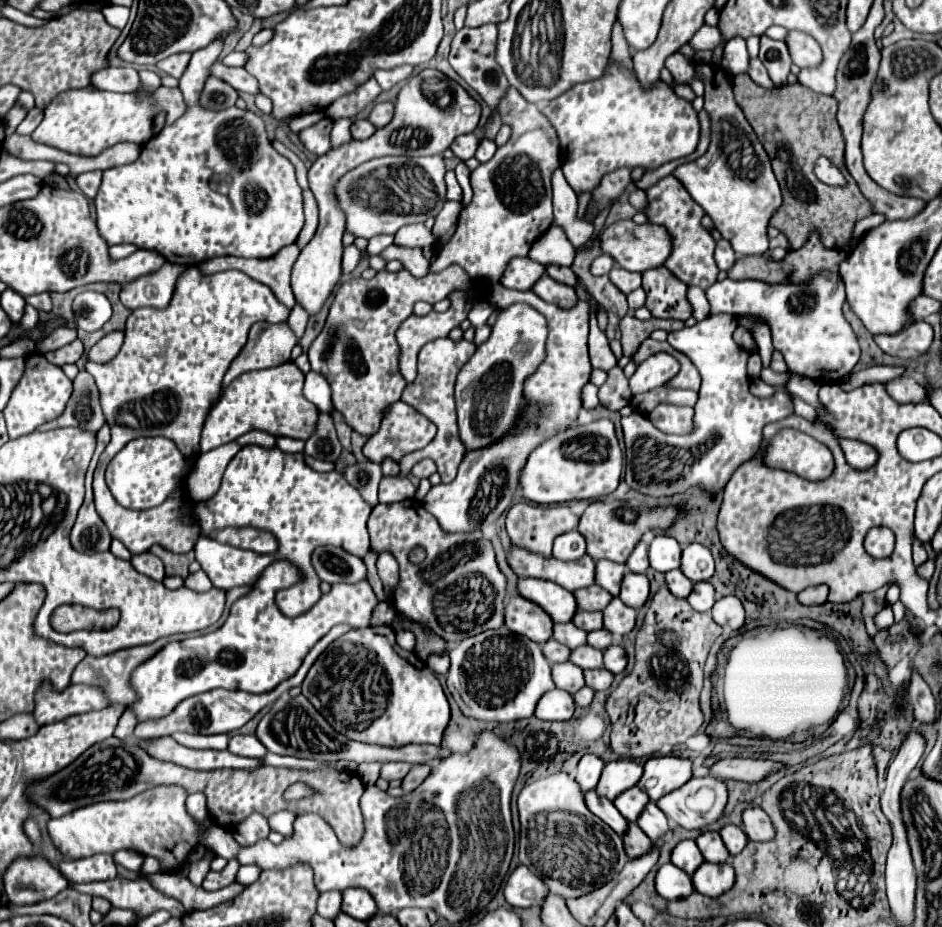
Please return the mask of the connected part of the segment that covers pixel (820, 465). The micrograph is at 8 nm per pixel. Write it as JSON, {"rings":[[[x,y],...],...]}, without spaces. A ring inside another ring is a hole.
{"rings":[[[782,431],[782,435],[770,441],[770,450],[766,449],[763,461],[769,467],[794,471],[804,479],[820,481],[832,475],[834,457],[830,449],[824,445],[816,449],[816,445],[814,439],[800,431]]]}

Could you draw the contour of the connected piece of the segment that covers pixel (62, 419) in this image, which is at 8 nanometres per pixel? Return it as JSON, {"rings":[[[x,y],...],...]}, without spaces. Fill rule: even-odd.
{"rings":[[[80,371],[74,379],[74,395],[64,411],[56,419],[58,427],[78,427],[82,431],[98,433],[104,425],[104,415],[98,403],[98,389],[94,377],[88,371]]]}

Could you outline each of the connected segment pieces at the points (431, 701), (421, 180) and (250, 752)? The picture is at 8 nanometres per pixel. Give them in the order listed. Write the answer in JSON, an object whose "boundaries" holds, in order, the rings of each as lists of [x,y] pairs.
{"boundaries":[[[[366,627],[362,631],[356,629],[336,639],[318,657],[318,663],[310,667],[302,683],[302,695],[318,709],[318,713],[334,727],[334,731],[346,735],[348,739],[380,747],[404,747],[410,743],[440,745],[450,723],[450,705],[440,681],[426,667],[426,663],[418,659],[418,655],[406,655],[396,647],[392,627]]],[[[380,157],[370,159],[352,171],[348,171],[336,187],[336,195],[340,207],[346,213],[346,231],[354,237],[372,239],[380,233],[396,233],[400,227],[408,223],[424,223],[428,217],[436,217],[446,201],[446,185],[444,185],[444,161],[442,157]]],[[[234,735],[228,743],[228,751],[234,755],[258,757],[258,759],[262,759],[268,753],[256,735]]]]}

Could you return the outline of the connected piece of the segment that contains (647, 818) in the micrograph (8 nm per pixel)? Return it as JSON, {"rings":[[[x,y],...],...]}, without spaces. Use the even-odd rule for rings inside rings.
{"rings":[[[648,803],[646,811],[638,817],[638,827],[650,837],[652,843],[660,843],[670,833],[670,823],[666,815],[656,807],[656,803]]]}

